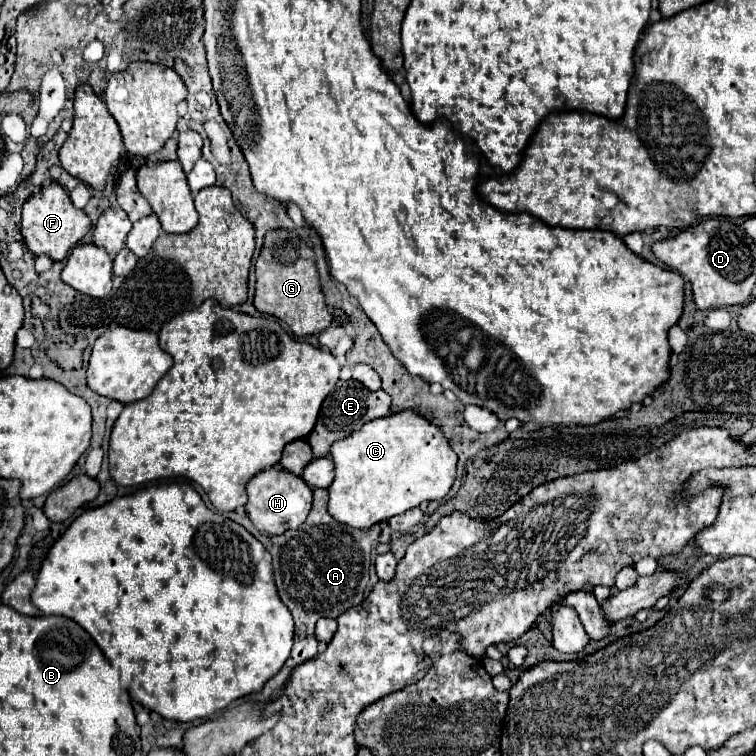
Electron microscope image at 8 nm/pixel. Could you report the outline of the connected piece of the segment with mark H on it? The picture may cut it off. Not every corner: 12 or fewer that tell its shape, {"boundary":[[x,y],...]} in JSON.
{"boundary":[[280,466],[248,482],[246,512],[264,536],[306,522],[312,488]]}

